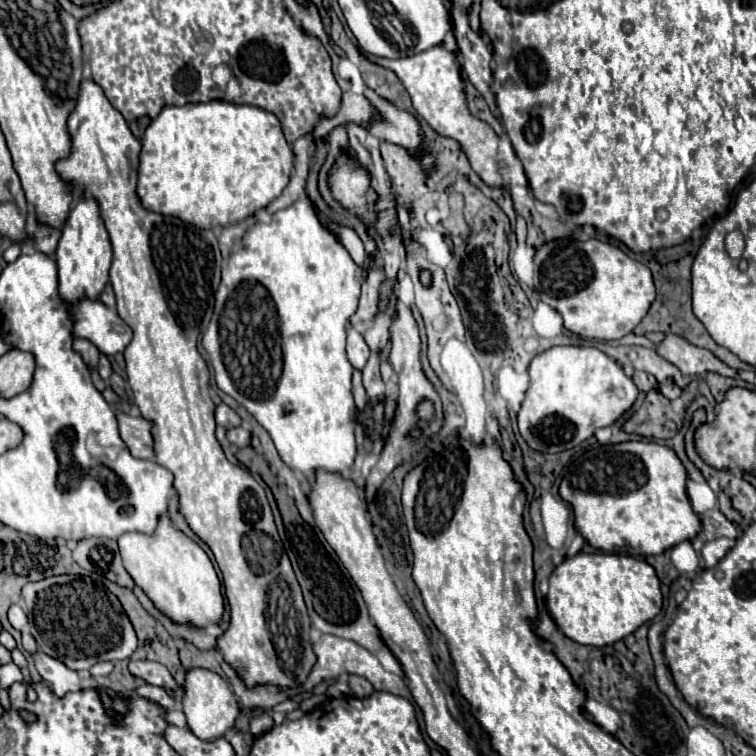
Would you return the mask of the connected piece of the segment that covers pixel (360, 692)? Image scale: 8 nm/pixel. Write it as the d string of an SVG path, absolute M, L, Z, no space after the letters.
M349 675L349 687L351 687L351 693L357 697L357 699L367 699L375 689L373 685L363 679L363 677L357 677L357 675Z

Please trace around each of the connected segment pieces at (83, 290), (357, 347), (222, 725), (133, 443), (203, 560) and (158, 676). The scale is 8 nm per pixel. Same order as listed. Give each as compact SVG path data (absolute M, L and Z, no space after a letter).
M83 193L77 197L67 223L63 227L59 245L57 245L57 275L59 275L59 295L67 303L77 303L79 299L99 299L99 293L109 281L111 267L111 241L101 219L101 211L97 199L85 197Z
M353 327L347 329L347 357L355 369L363 369L369 359L369 347L361 333L357 333Z
M201 667L189 669L189 673L185 673L183 691L185 693L181 697L181 705L183 705L183 713L187 717L187 727L203 741L223 737L233 727L235 719L241 713L233 693L227 687L227 681L209 669L201 669Z
M117 413L119 435L133 453L133 457L153 459L153 439L151 439L151 423L143 417L129 417L127 413Z
M167 515L161 517L155 533L125 533L117 543L127 573L165 615L177 623L191 621L199 627L219 621L223 613L223 597L213 563L195 541L171 525Z
M129 661L129 673L135 677L141 677L149 685L157 685L163 689L177 689L177 683L173 681L171 673L155 661Z

